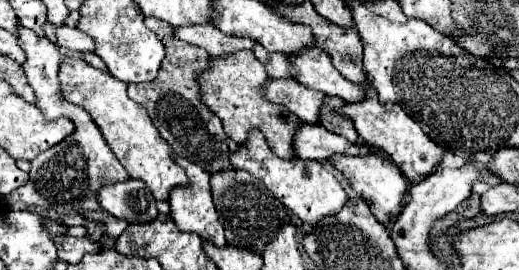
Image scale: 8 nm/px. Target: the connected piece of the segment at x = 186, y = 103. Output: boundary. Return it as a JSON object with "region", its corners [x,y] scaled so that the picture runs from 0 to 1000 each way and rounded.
{"region":[[[285,59],[281,96],[316,156],[320,207],[304,259],[304,281],[293,304],[250,311],[247,356],[285,407],[293,459],[304,474],[308,504],[331,541],[339,578],[362,600],[378,600],[389,630],[405,644],[416,644],[424,630],[443,630],[447,622],[443,578],[462,541],[435,504],[424,437],[416,437],[416,422],[401,393],[393,393],[382,304],[382,281],[405,252],[401,237],[408,230],[408,207],[401,207],[397,185],[389,185],[385,170],[370,170],[339,141],[339,126],[331,126],[335,119],[331,89],[308,67]]]}

